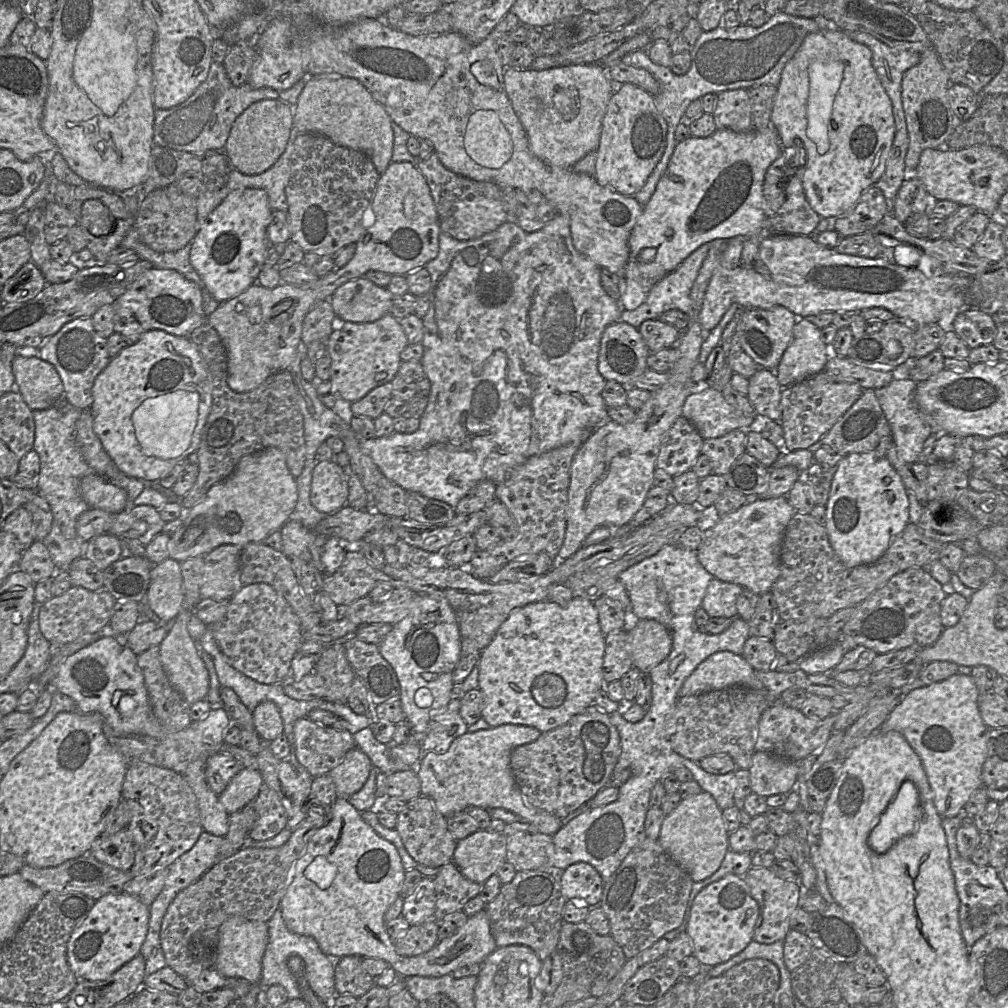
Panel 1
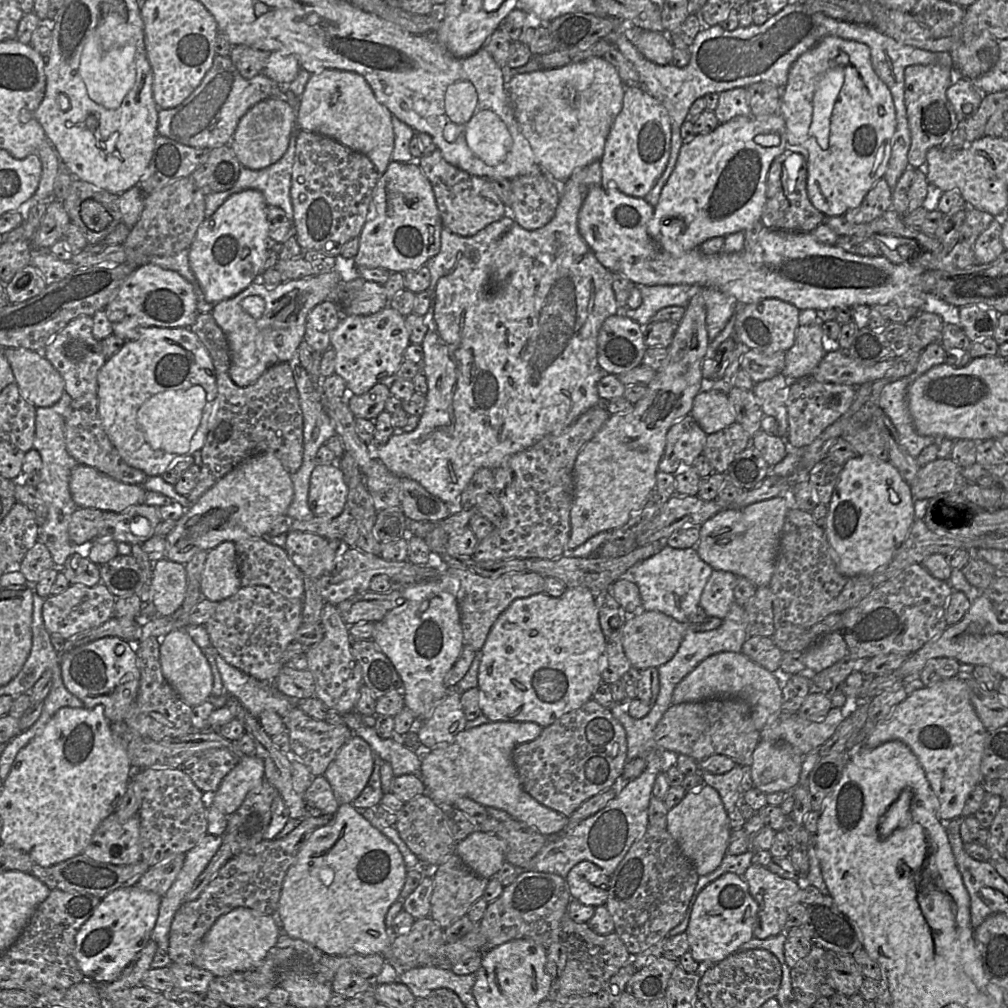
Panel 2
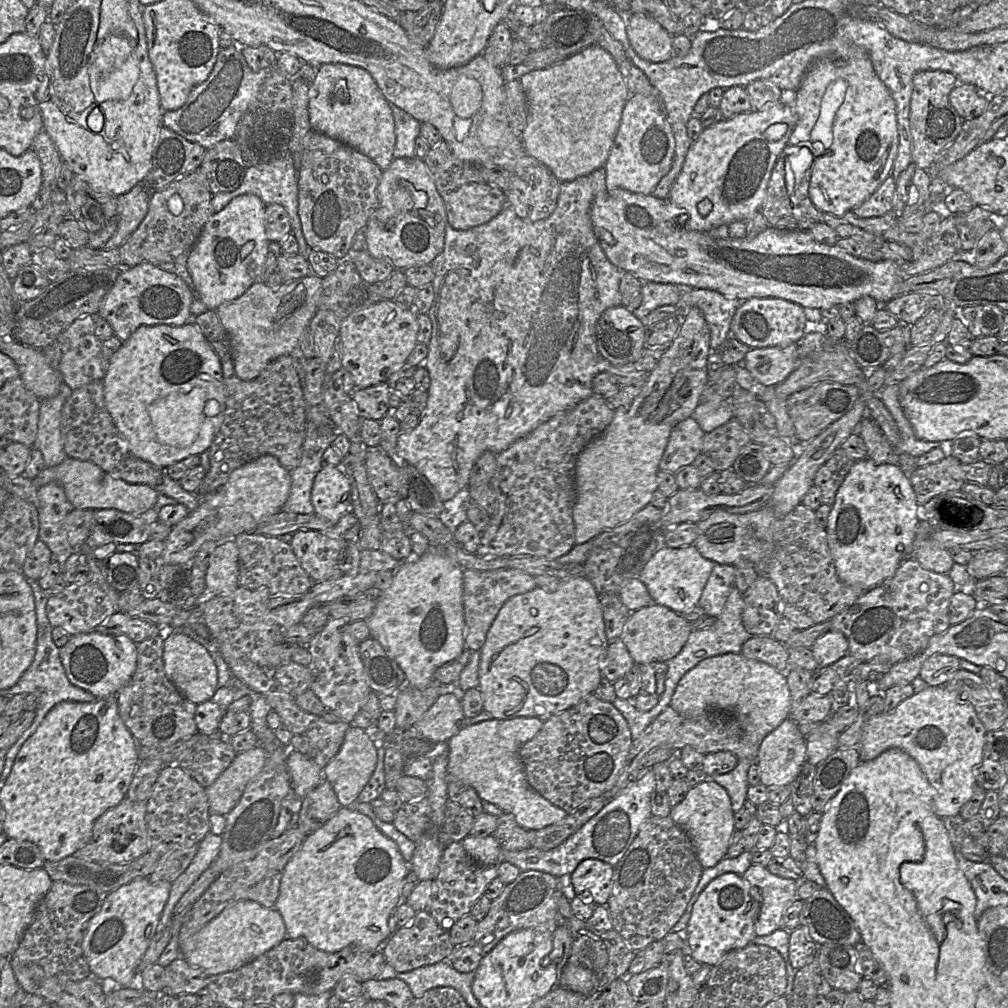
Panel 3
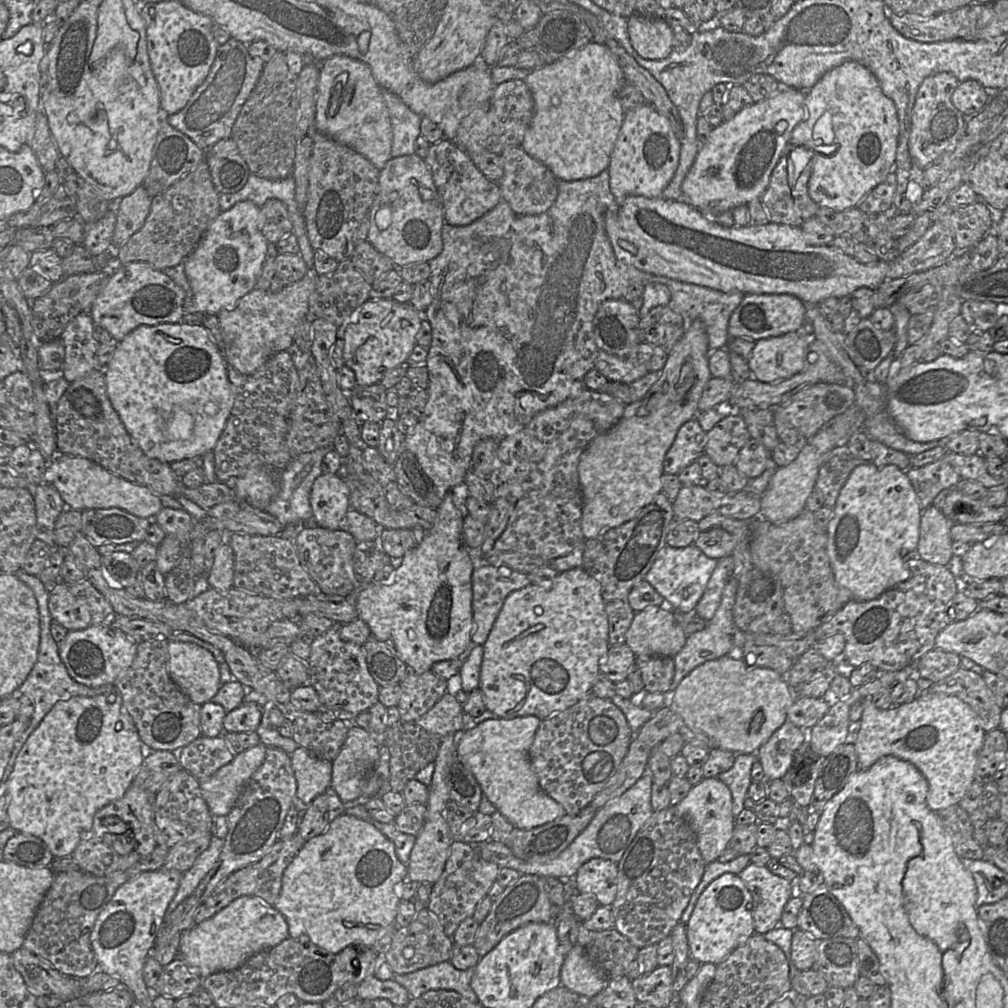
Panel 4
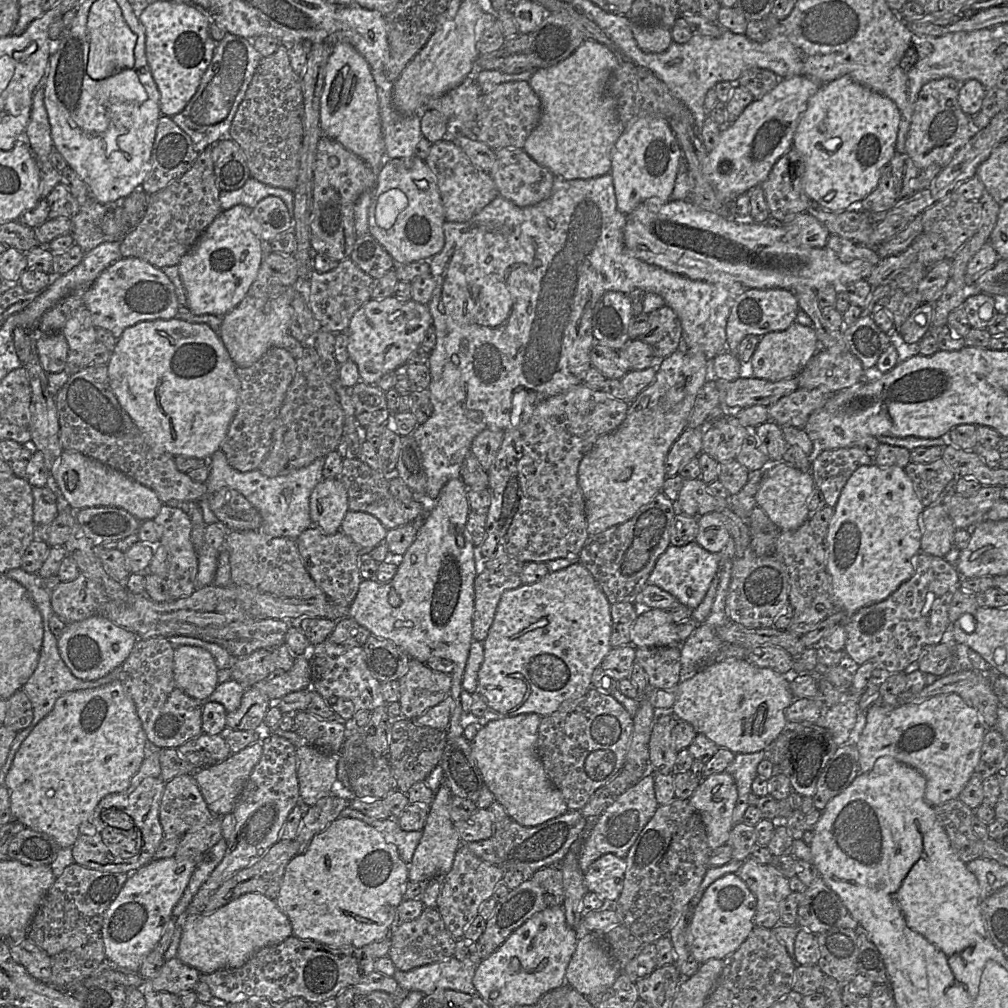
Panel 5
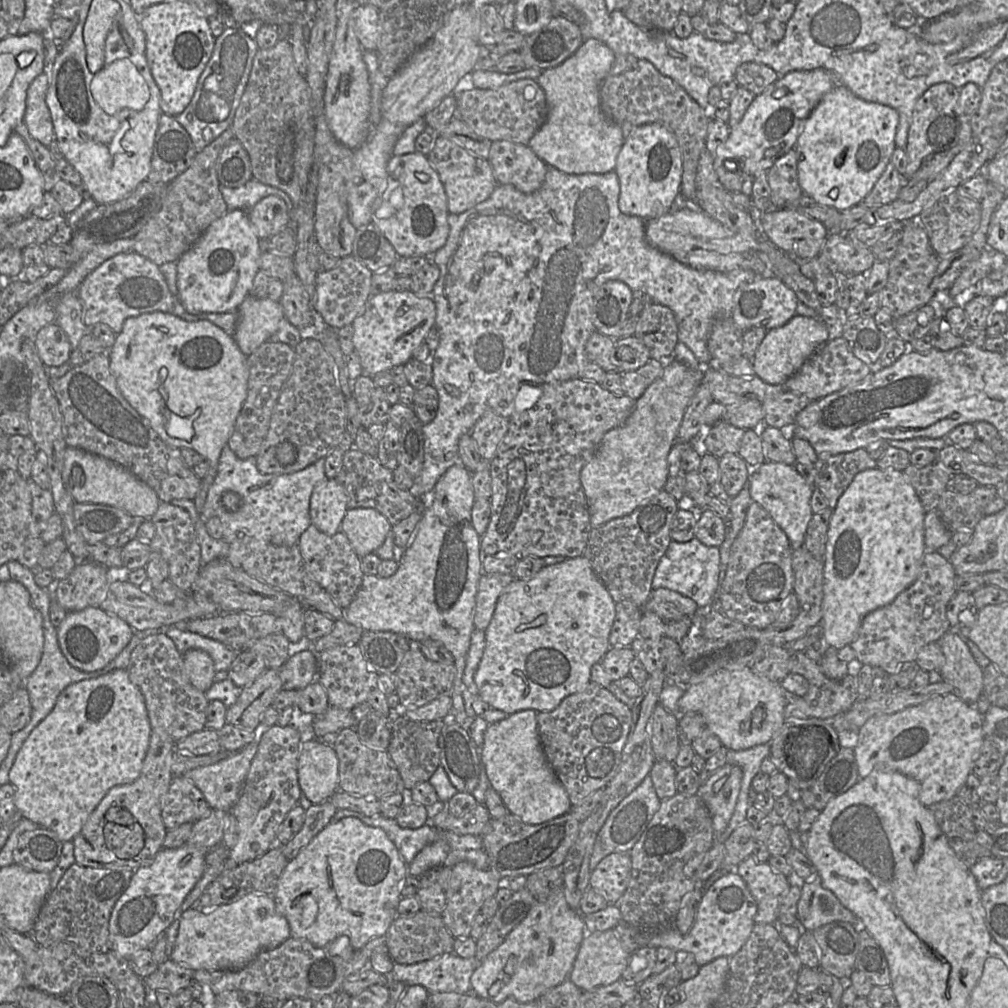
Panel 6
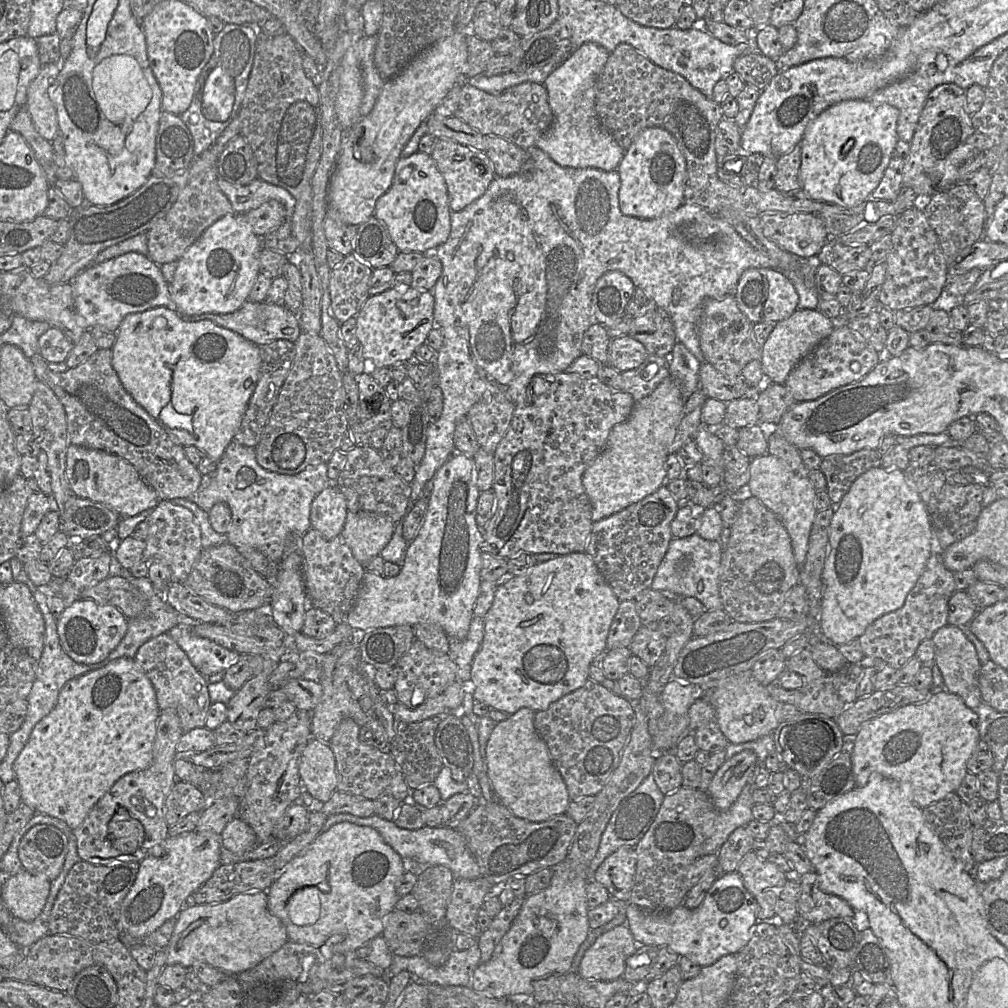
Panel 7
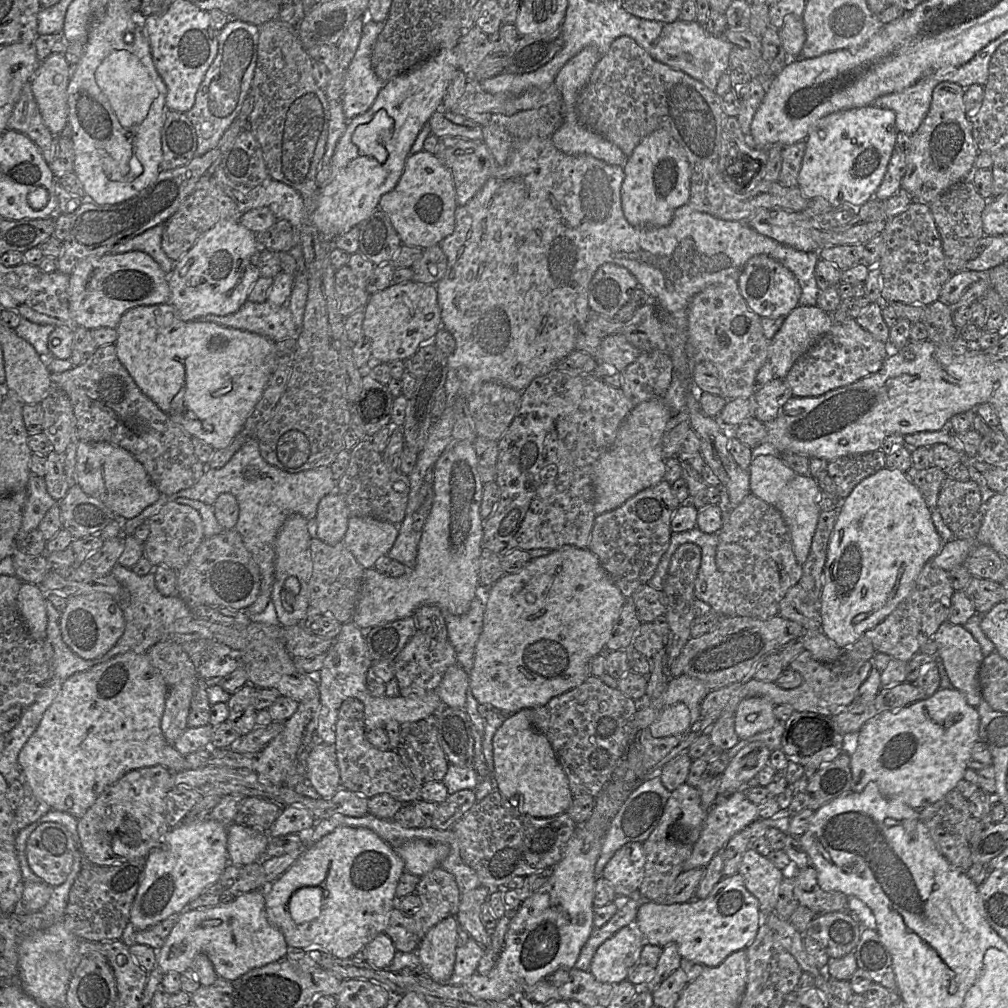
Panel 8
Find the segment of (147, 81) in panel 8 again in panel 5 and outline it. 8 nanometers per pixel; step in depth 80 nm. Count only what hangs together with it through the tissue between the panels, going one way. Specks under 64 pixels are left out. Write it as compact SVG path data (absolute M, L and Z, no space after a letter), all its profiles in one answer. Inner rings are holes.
M121 69L113 75L97 80L97 100L103 106L123 102L142 103L148 99L146 89L132 69Z

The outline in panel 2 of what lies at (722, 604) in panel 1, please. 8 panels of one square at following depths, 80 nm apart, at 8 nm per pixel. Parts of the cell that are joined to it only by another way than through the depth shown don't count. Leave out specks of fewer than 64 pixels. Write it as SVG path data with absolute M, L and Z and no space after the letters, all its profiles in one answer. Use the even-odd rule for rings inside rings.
M722 570L712 571L702 591L699 606L707 616L723 619L735 601L736 575Z

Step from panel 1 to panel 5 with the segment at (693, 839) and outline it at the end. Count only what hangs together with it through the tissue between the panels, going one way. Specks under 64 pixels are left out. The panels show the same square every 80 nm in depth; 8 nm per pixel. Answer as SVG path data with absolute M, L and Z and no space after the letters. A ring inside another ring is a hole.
M725 771L706 777L688 801L702 818L710 850L726 844L734 826L732 815L737 802L734 778Z

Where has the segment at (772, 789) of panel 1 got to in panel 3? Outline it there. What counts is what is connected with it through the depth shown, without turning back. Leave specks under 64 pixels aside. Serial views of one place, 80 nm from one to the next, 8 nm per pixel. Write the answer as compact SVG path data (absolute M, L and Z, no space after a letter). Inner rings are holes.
M791 718L785 719L759 745L755 762L759 768L760 783L767 788L789 786L806 762L806 746L806 737L800 732L798 724Z

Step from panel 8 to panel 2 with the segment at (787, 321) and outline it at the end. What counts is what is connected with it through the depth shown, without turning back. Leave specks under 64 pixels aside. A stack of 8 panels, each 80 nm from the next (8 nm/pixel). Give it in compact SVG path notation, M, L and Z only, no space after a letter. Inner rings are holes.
M757 350L746 351L740 362L754 383L771 379L782 373L785 366L785 352L778 351L772 355L765 355Z

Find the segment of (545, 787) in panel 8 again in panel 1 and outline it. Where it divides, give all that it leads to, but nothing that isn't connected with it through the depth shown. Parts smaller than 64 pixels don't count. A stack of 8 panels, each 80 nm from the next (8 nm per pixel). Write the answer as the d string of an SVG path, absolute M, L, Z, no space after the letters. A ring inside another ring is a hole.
M503 724L466 732L456 738L445 753L424 752L415 771L421 781L421 795L429 797L445 817L469 806L484 809L503 808L534 825L541 833L553 836L563 826L562 820L538 810L524 801L510 767L514 748L535 741L541 732L531 726Z

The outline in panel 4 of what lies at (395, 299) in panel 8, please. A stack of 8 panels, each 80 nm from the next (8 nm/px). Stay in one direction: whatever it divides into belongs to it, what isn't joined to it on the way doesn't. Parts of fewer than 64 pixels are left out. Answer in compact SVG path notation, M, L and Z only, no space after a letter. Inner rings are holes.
M370 298L351 313L347 322L338 327L338 338L344 339L344 365L354 371L357 385L380 383L388 372L407 364L424 314L411 302L400 303L393 298Z

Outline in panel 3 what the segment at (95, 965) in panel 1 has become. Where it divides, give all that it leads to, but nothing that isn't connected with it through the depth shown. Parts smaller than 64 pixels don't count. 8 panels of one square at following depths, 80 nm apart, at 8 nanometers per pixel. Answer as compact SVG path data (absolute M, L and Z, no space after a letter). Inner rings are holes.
M147 877L137 878L109 893L101 910L89 921L83 938L82 949L91 972L99 979L111 978L125 988L144 989L142 976L137 973L137 966L148 949L152 938L157 933L157 925L163 908L169 898L172 883L158 881L152 883Z

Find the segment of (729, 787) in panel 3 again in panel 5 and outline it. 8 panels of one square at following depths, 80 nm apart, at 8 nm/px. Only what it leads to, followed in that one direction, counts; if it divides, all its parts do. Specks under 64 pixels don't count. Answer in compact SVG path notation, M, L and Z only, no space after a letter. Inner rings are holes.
M765 751L736 754L732 763L725 769L737 786L737 802L732 815L732 823L742 823L743 815L749 806L748 798L752 782L757 776L757 766L765 758Z

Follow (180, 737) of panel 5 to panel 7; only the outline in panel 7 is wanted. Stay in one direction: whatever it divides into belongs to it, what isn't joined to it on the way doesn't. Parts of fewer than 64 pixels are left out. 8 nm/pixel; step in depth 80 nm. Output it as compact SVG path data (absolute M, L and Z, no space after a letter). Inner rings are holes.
M165 633L144 643L134 657L145 676L151 681L160 711L174 708L179 716L183 733L204 727L210 705L208 683L191 664L186 653Z

